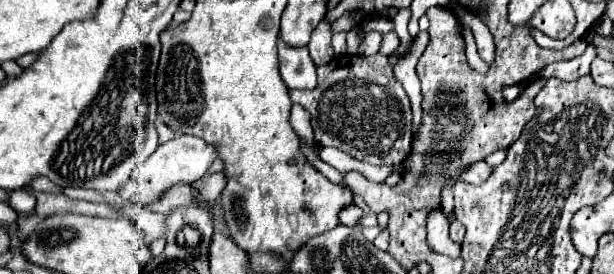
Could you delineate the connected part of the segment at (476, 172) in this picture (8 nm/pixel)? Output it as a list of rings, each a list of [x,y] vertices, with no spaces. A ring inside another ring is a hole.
[[[478,161],[465,169],[461,175],[461,179],[467,183],[473,183],[473,185],[478,186],[490,177],[490,173],[492,173],[492,167],[490,167],[488,163],[480,163],[480,161]]]

